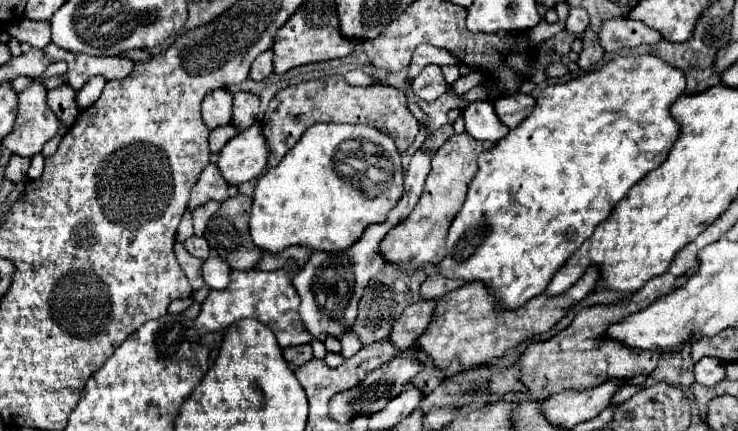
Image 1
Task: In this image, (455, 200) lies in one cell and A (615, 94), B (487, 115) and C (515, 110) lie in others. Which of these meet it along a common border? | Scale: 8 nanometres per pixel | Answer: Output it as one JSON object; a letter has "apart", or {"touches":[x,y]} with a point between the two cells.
{"A":{"touches":[462,204]},"B":{"touches":[478,138]},"C":"apart"}

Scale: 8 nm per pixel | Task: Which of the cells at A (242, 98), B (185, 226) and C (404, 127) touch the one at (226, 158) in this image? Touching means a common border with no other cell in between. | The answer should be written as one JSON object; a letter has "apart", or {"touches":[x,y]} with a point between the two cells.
{"A":{"touches":[247,128]},"B":"apart","C":{"touches":[267,143]}}

